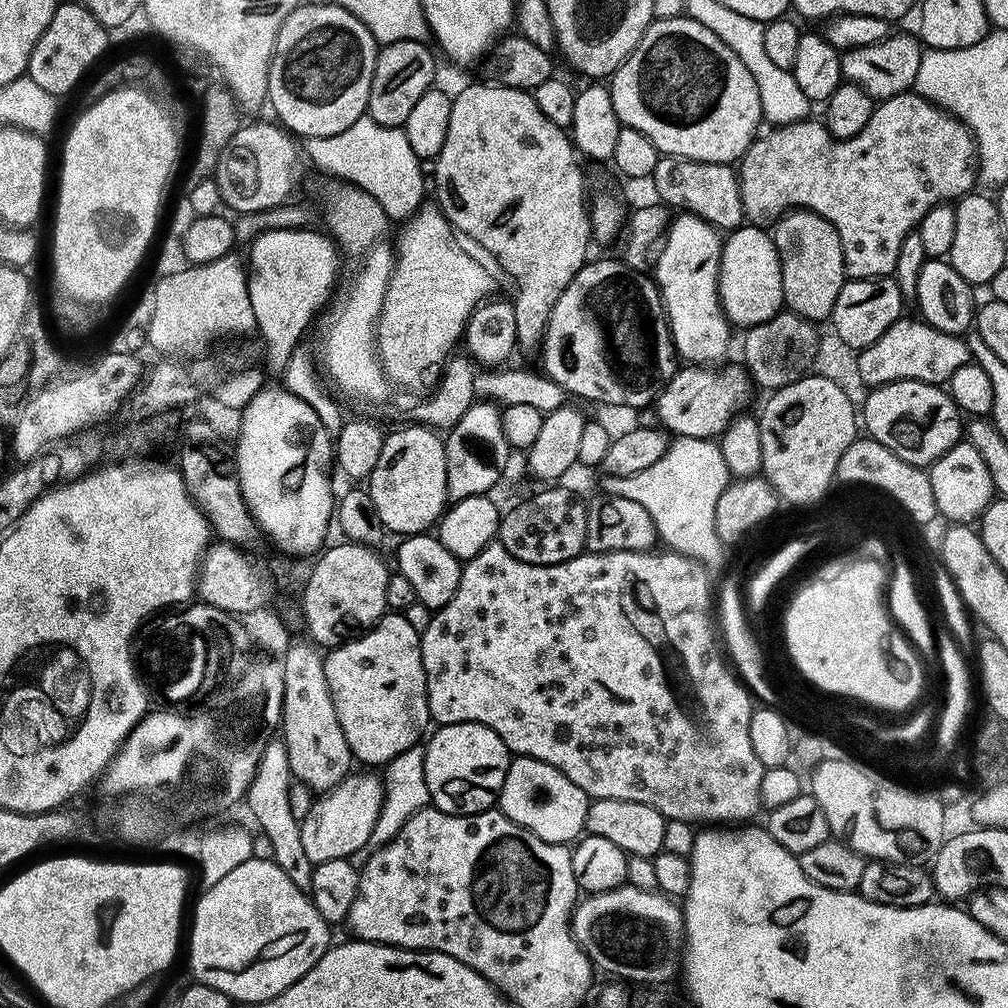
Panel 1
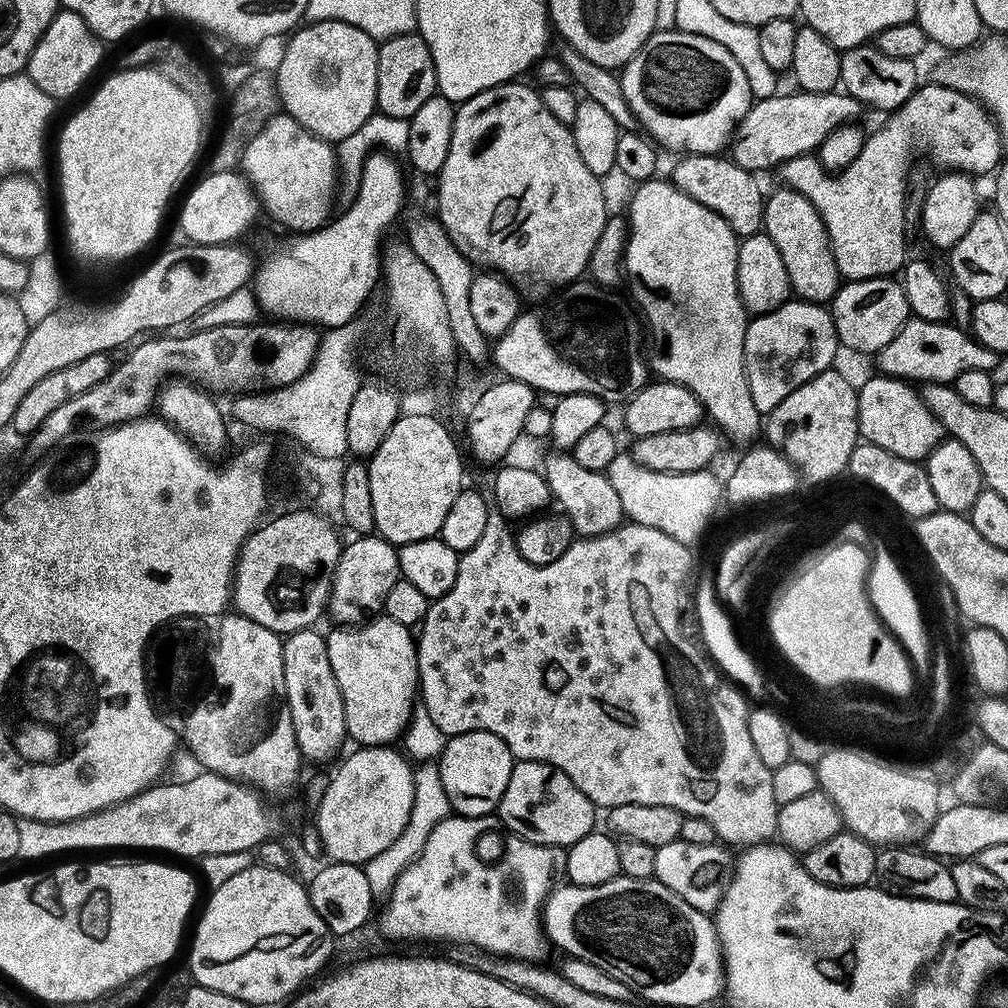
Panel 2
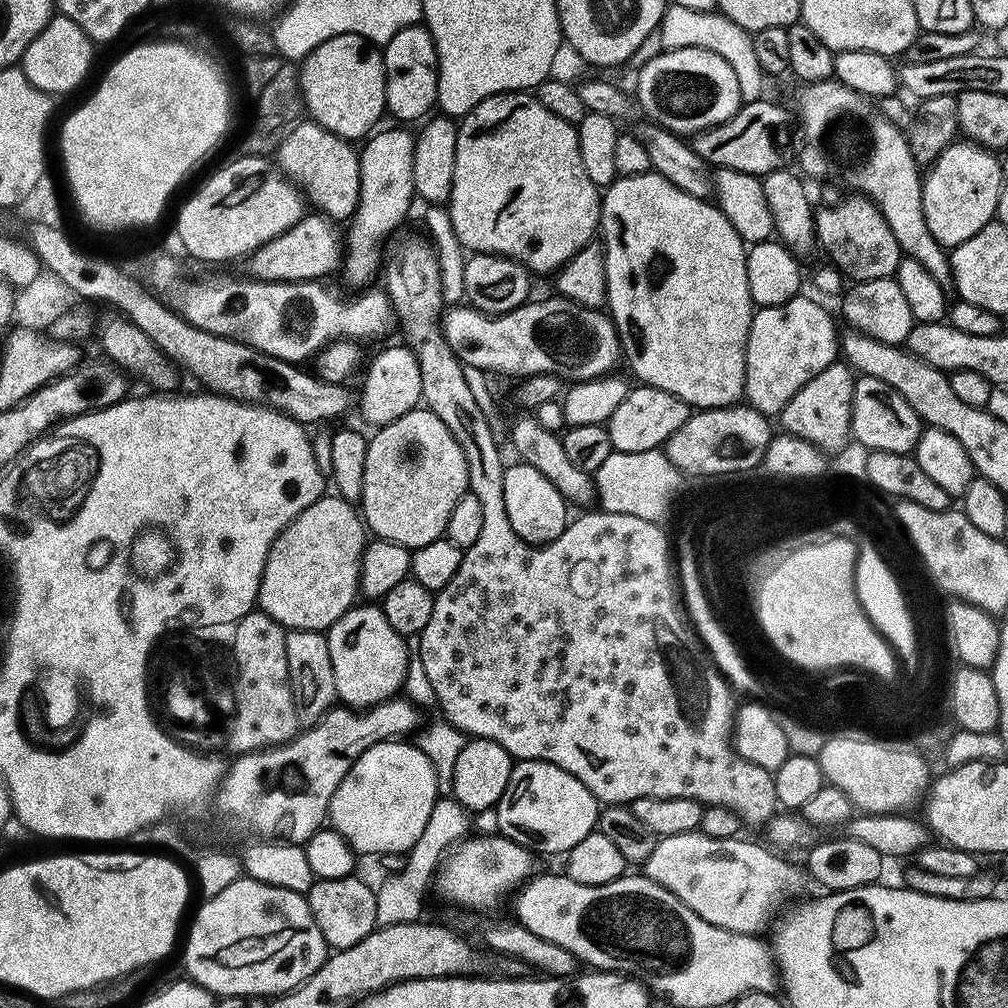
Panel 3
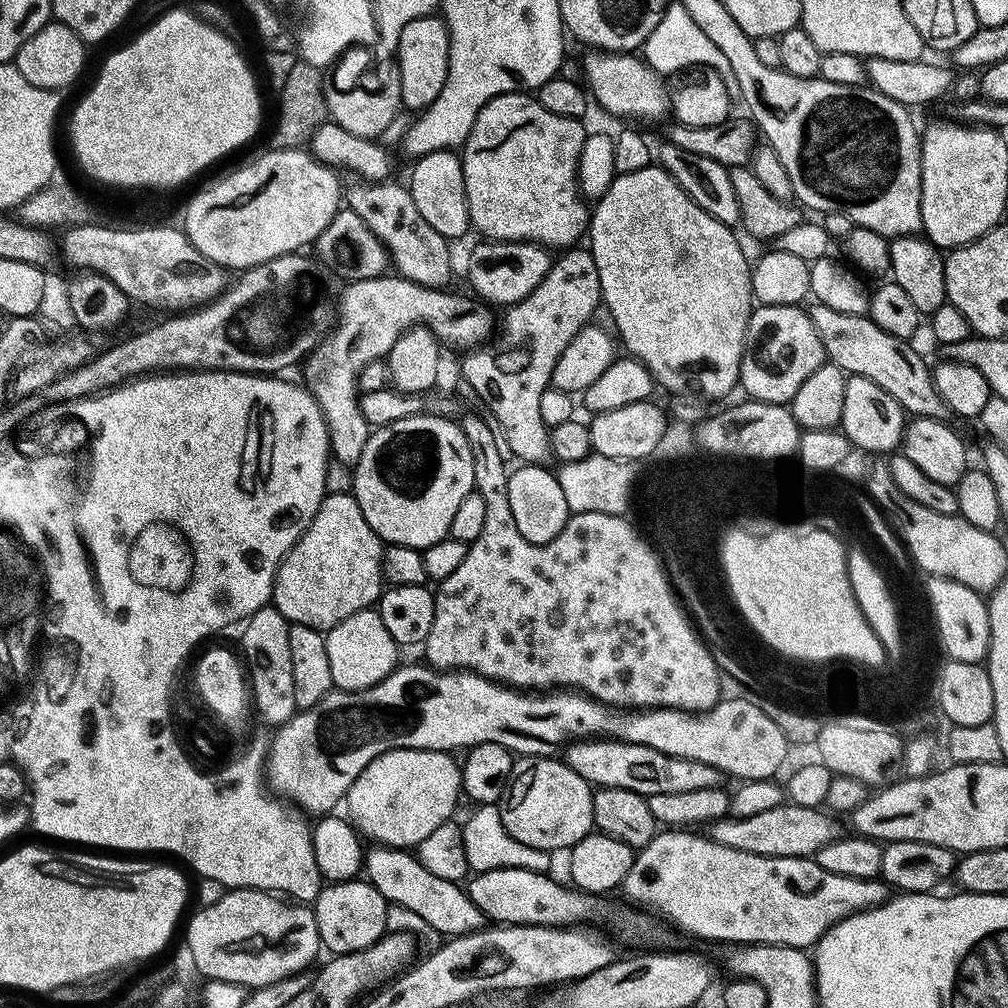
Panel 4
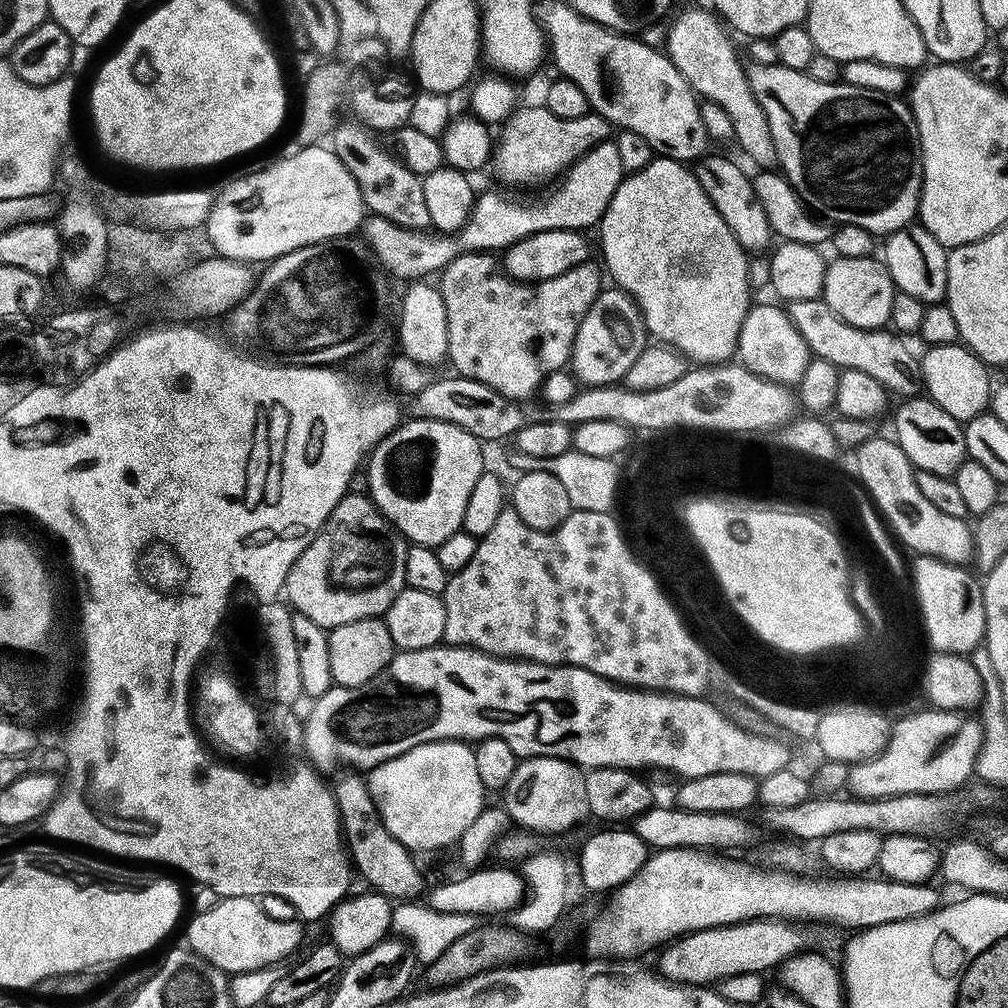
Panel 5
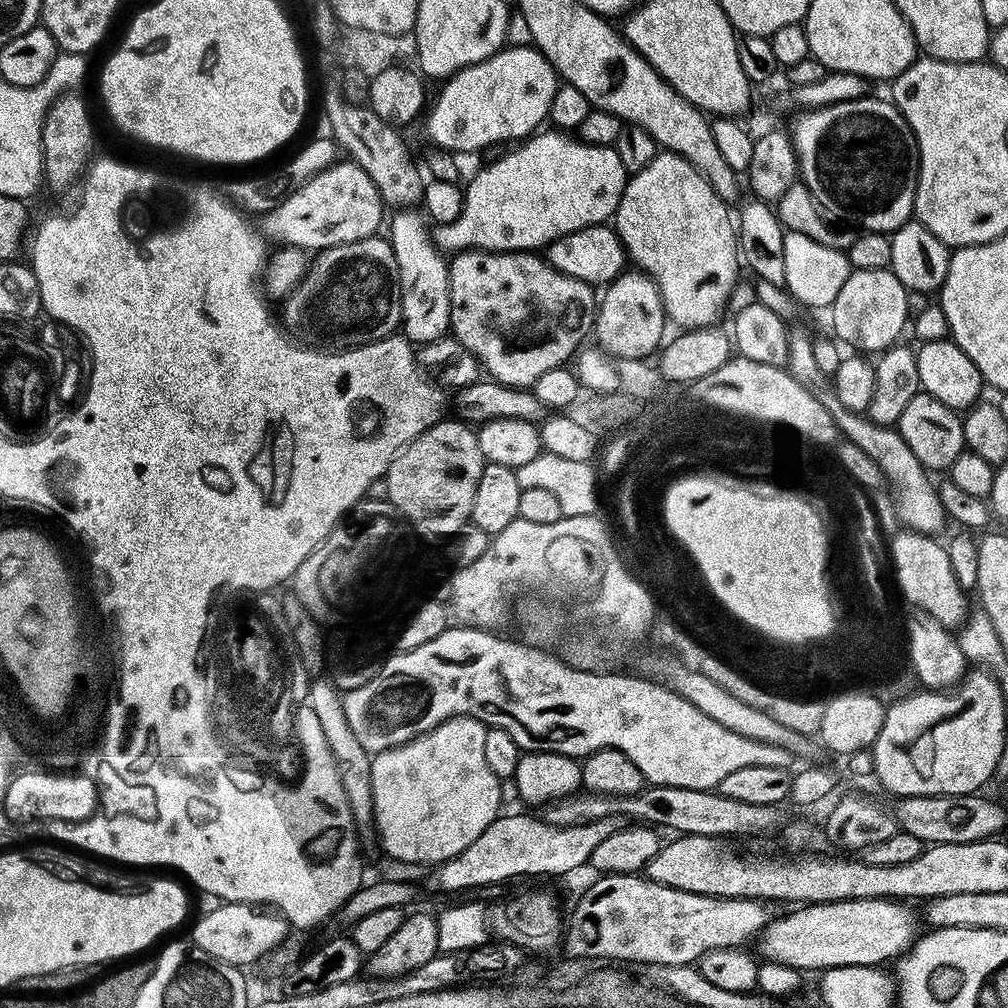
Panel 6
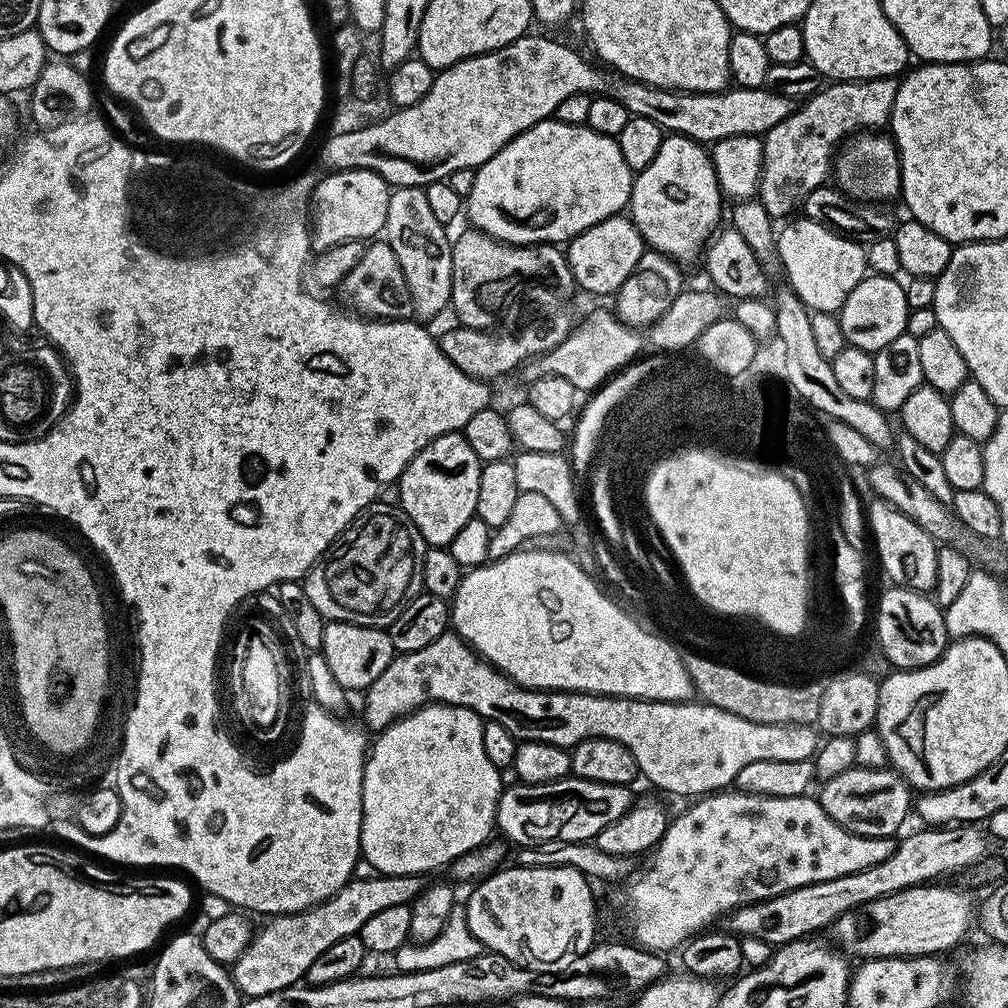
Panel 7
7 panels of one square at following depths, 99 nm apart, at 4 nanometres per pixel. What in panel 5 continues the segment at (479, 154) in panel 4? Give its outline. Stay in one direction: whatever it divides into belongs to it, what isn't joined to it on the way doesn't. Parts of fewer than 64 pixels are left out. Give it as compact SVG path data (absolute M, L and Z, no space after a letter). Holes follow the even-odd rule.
M520 106L499 125L498 131L490 153L493 174L504 184L540 184L543 180L555 181L591 148L605 143L613 135L614 125L591 110L580 118L563 120L545 106Z

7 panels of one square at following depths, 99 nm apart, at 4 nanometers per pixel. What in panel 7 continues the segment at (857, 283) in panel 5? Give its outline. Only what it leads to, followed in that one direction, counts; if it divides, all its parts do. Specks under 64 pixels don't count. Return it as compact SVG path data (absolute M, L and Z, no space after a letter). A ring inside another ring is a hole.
M870 274L850 292L838 313L845 341L854 348L875 354L907 331L909 306L904 284L895 277Z

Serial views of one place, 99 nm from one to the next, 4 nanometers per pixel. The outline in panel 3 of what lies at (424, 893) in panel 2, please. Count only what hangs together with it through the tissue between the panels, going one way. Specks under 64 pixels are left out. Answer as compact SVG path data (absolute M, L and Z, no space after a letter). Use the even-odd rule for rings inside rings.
M472 834L463 839L444 857L443 863L436 869L434 877L434 890L446 903L456 903L460 908L469 908L472 912L492 912L504 899L511 897L525 882L532 879L536 868L537 857L515 844L512 840L499 834L481 835Z

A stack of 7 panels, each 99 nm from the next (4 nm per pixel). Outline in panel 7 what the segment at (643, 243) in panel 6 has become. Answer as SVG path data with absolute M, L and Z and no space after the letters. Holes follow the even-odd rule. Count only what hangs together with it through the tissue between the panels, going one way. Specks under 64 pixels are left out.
M668 134L665 135L662 146L658 146L654 162L635 173L628 208L632 223L640 231L640 236L651 251L670 256L681 265L687 266L696 255L699 257L705 251L714 233L721 227L720 200L722 201L720 183L709 149L689 136Z

